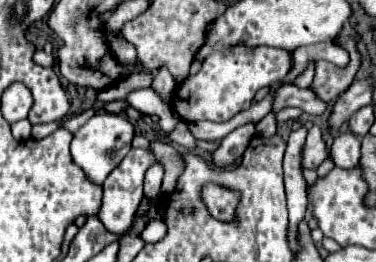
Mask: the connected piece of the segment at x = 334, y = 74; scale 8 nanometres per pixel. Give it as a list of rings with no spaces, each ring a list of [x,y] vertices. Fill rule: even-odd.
[[[344,26],[342,36],[346,40],[342,46],[350,52],[350,64],[346,68],[338,68],[325,60],[316,62],[316,78],[314,78],[312,88],[317,97],[325,102],[336,100],[350,86],[354,80],[354,74],[360,68],[360,56],[356,52],[356,42],[352,38],[348,38],[352,34],[354,34],[354,30],[350,26]]]

